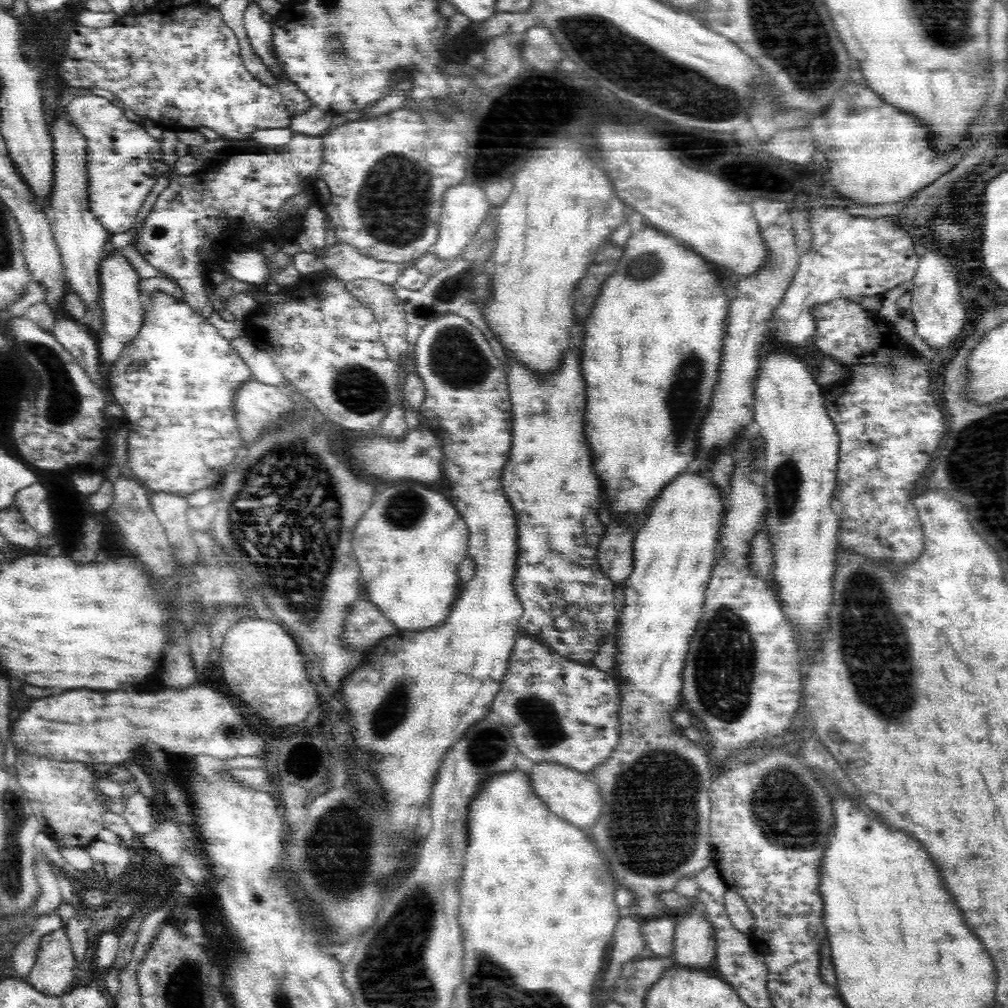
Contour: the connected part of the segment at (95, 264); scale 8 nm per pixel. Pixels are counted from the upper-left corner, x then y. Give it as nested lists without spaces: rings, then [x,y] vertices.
[[[58,118],[54,124],[49,124],[50,131],[53,136],[53,152],[55,160],[55,187],[52,189],[52,200],[49,200],[50,206],[54,210],[44,211],[45,218],[48,221],[52,236],[56,241],[61,261],[64,267],[62,278],[65,279],[66,289],[69,293],[76,293],[82,297],[83,303],[87,305],[87,310],[92,311],[93,316],[102,315],[102,306],[100,306],[100,260],[104,253],[104,246],[111,239],[112,234],[109,233],[103,224],[96,218],[96,215],[89,208],[88,196],[88,173],[87,173],[87,157],[88,144],[82,132],[71,122],[64,122],[62,118]]]

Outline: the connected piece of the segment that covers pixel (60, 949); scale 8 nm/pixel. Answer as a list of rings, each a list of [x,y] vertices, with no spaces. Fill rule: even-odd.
[[[61,927],[44,935],[37,964],[26,978],[28,983],[48,996],[61,996],[72,989],[77,975],[75,956],[65,929]]]

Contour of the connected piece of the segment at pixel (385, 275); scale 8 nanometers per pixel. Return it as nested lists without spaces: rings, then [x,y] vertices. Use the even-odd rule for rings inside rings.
[[[336,242],[333,247],[322,248],[325,269],[334,272],[342,281],[356,278],[382,280],[394,284],[400,276],[400,266],[391,262],[360,254],[351,244]]]

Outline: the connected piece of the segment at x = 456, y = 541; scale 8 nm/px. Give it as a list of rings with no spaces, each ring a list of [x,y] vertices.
[[[400,483],[380,490],[373,504],[354,530],[354,552],[362,568],[362,582],[374,605],[399,631],[431,631],[448,619],[462,586],[456,570],[466,559],[469,532],[452,502],[438,490],[424,488],[424,483]]]

